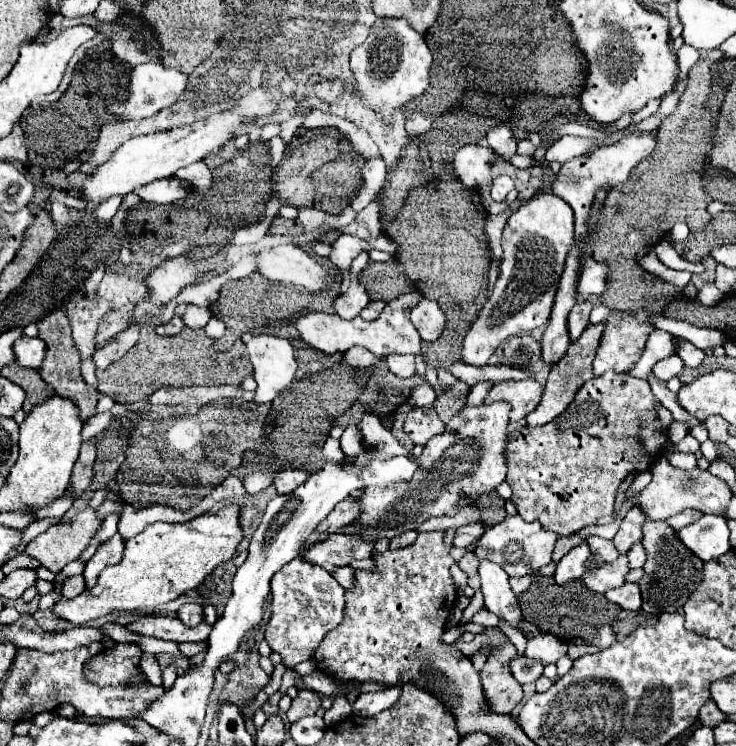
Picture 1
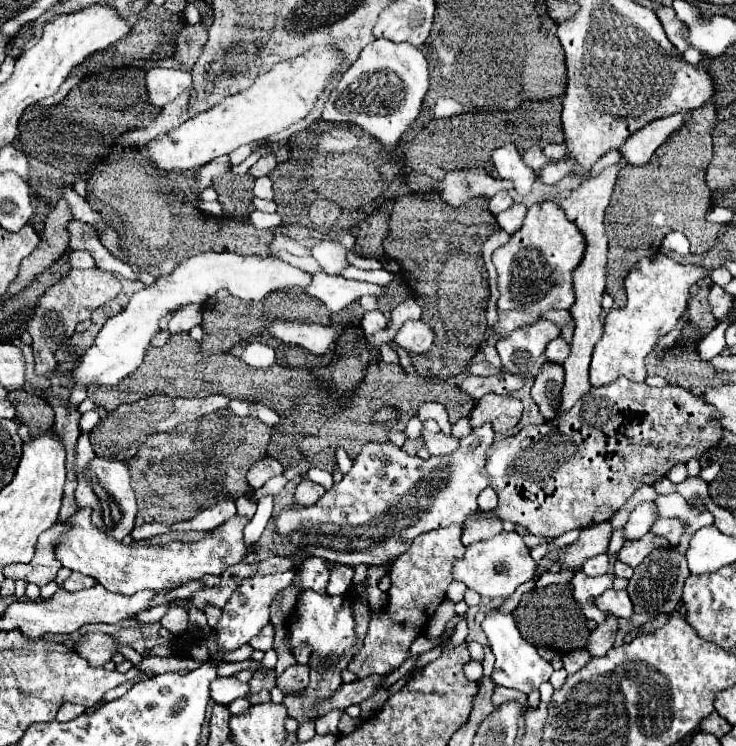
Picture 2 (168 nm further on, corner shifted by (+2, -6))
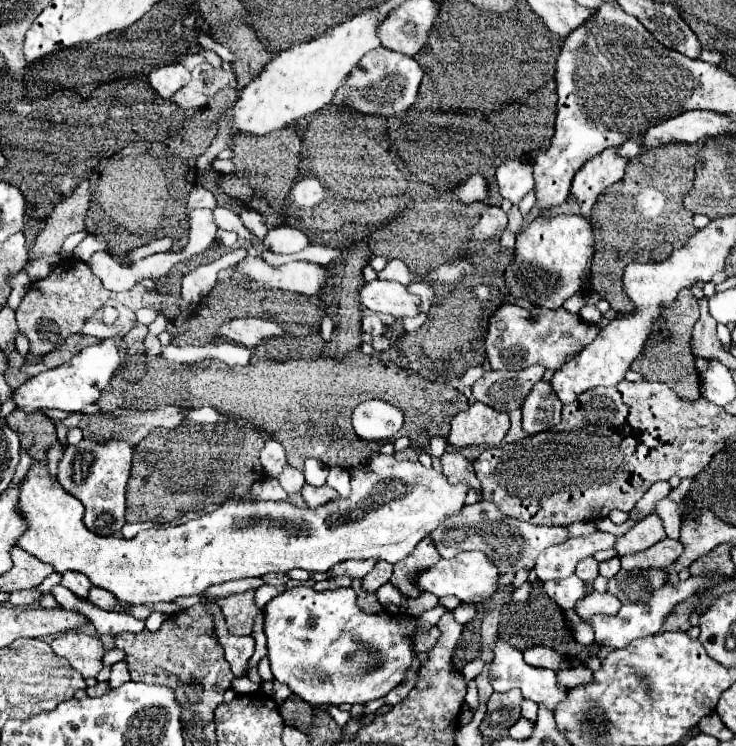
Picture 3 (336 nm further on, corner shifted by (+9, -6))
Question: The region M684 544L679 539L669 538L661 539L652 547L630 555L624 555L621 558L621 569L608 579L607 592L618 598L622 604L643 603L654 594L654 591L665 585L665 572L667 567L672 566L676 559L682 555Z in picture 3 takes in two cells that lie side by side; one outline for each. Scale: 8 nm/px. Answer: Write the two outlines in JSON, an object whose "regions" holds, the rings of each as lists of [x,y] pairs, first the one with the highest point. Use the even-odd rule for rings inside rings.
{"regions":[[[[667,536],[655,545],[652,545],[652,547],[640,551],[640,553],[624,555],[621,558],[621,569],[626,571],[645,569],[665,570],[675,563],[683,551],[684,544],[679,539]]],[[[620,569],[608,579],[607,592],[622,604],[643,603],[665,585],[665,572],[658,569],[626,571]]]]}

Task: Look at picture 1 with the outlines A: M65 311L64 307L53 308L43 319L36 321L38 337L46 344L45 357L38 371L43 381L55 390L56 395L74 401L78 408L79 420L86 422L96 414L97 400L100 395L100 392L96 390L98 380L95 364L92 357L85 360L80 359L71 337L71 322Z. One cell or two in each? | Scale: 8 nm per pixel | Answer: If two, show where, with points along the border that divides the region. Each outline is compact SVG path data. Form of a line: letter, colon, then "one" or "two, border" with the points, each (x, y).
A: two, border (82, 360), (79, 365), (82, 379), (88, 386), (95, 389)

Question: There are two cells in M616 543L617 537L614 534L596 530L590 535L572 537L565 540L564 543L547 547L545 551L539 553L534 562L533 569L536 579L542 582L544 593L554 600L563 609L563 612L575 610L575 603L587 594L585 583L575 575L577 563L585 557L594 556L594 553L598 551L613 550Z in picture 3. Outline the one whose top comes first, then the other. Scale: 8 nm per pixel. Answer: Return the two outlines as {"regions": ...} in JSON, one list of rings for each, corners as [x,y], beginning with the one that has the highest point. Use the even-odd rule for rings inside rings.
{"regions":[[[[596,530],[592,534],[572,537],[564,543],[547,547],[539,553],[534,562],[534,573],[537,581],[566,579],[575,574],[575,567],[581,559],[594,556],[603,550],[613,550],[617,543],[614,534]]],[[[575,574],[566,577],[566,579],[545,581],[543,590],[563,609],[563,612],[575,610],[575,603],[587,594],[585,583]]]]}

